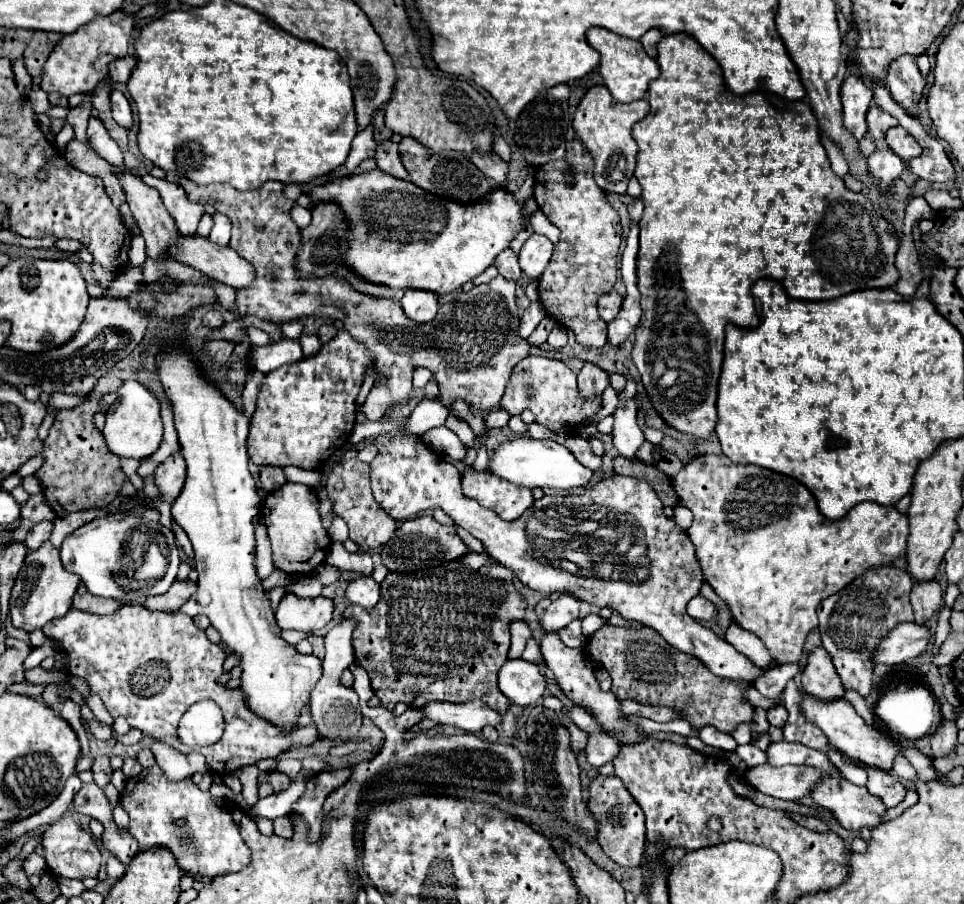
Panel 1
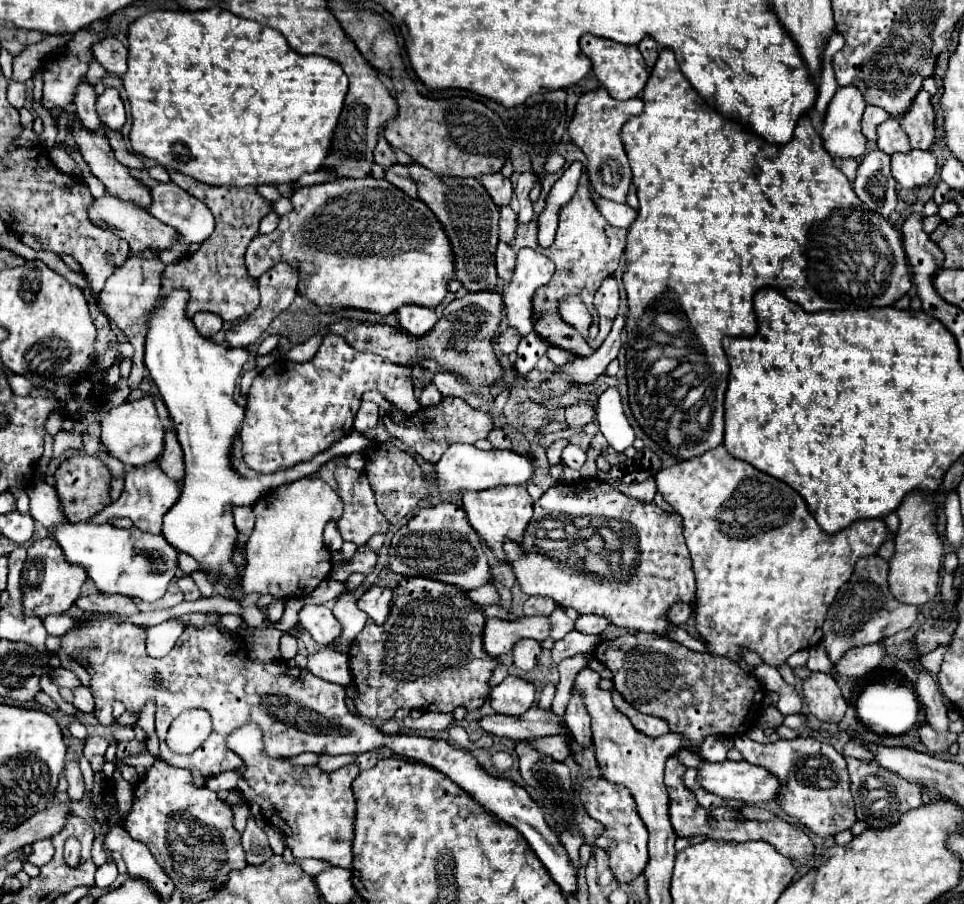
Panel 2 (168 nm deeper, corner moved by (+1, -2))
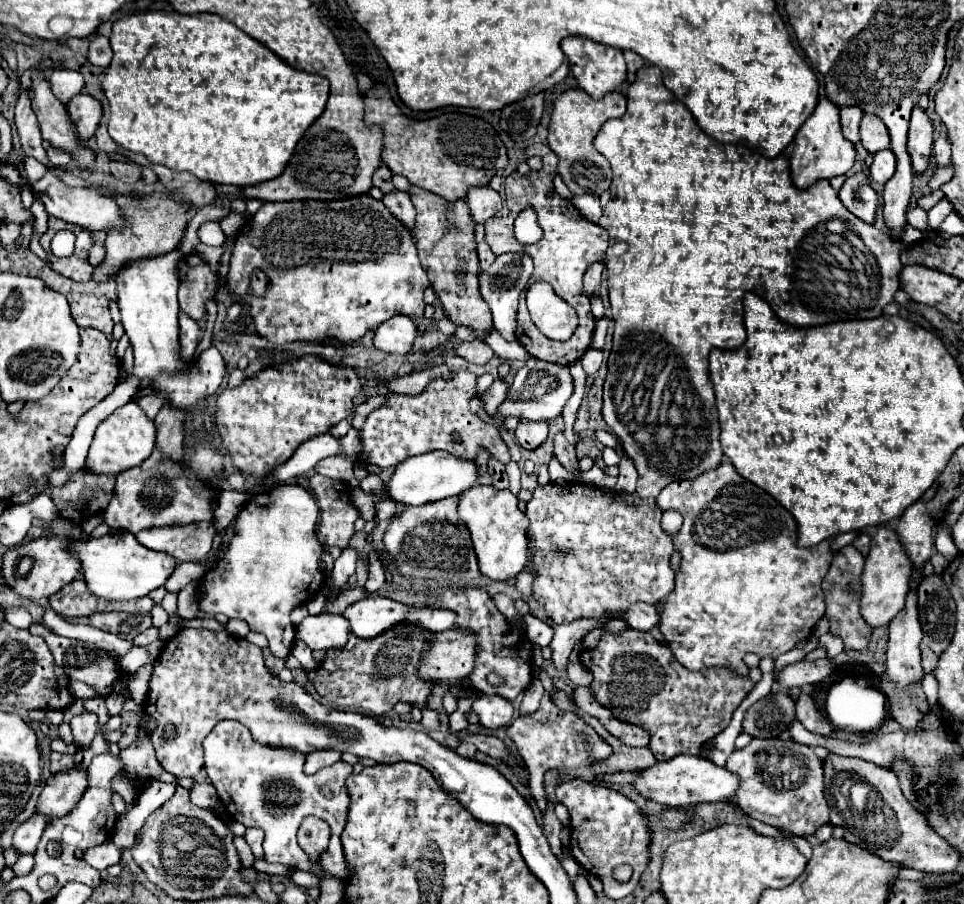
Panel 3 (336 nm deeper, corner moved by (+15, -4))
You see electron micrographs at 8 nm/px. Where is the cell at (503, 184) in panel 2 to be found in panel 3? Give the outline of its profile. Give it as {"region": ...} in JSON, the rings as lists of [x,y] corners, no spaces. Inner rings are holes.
{"region":[[[471,187],[467,191],[467,197],[465,199],[469,203],[471,217],[473,217],[475,223],[485,223],[503,205],[501,195],[495,189],[491,189],[491,187]]]}

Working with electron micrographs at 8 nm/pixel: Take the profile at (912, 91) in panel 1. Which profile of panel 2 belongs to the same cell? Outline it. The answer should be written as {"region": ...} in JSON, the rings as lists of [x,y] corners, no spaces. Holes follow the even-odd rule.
{"region":[[[919,91],[907,115],[899,117],[899,123],[909,137],[911,149],[931,149],[935,141],[935,111],[927,91]]]}

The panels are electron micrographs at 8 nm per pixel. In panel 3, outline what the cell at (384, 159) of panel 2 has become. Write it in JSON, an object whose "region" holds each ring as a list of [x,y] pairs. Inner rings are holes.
{"region":[[[381,163],[381,165],[375,169],[373,185],[375,185],[375,187],[379,187],[383,193],[389,193],[389,191],[393,191],[393,189],[395,189],[395,187],[393,187],[393,183],[391,183],[391,169],[389,169],[385,163]]]}

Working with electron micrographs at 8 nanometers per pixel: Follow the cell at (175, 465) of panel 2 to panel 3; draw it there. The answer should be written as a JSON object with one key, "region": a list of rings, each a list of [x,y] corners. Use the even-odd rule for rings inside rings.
{"region":[[[163,405],[155,417],[157,427],[155,447],[161,453],[169,455],[175,463],[179,463],[183,457],[183,421],[185,415],[177,413],[177,409],[169,409],[169,405]]]}

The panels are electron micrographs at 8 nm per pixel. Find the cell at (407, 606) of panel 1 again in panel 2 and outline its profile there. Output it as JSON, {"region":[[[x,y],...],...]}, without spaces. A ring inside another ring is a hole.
{"region":[[[403,577],[399,581],[399,587],[393,589],[393,611],[391,611],[391,619],[387,619],[385,625],[375,625],[371,619],[367,621],[367,625],[363,627],[363,631],[355,637],[355,641],[351,643],[351,649],[349,649],[349,667],[351,667],[351,675],[353,675],[353,685],[355,685],[355,709],[361,717],[367,717],[367,719],[373,719],[373,721],[387,721],[387,719],[393,719],[395,717],[395,711],[405,707],[405,709],[423,709],[423,711],[447,711],[447,713],[453,713],[455,707],[463,705],[467,711],[475,711],[479,709],[487,697],[489,697],[489,677],[497,665],[497,659],[489,657],[485,651],[483,651],[483,623],[485,623],[485,615],[481,611],[475,611],[473,603],[465,597],[465,591],[461,591],[459,587],[455,585],[443,585],[443,583],[437,583],[433,579],[423,579],[423,577]]]}

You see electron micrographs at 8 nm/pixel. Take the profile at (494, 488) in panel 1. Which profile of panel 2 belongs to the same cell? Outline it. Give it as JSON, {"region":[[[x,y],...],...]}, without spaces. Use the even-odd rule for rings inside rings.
{"region":[[[495,487],[487,491],[463,491],[463,507],[471,527],[479,533],[485,545],[495,553],[501,563],[507,563],[503,543],[509,539],[517,545],[523,545],[523,533],[533,517],[533,499],[525,487]]]}

